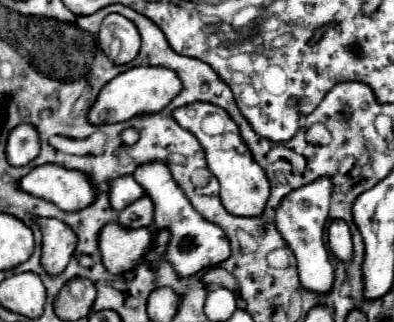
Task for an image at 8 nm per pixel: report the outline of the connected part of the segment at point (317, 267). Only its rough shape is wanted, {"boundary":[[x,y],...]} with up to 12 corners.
{"boundary":[[328,177],[294,189],[276,227],[298,261],[300,285],[328,293],[334,267],[324,245]]}

